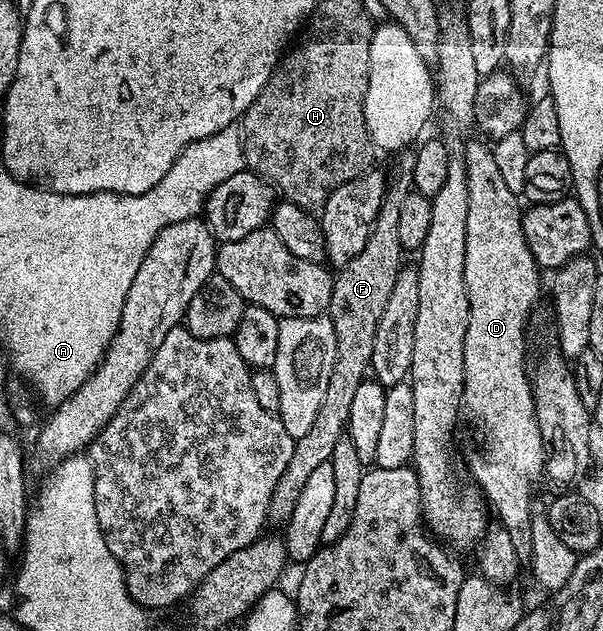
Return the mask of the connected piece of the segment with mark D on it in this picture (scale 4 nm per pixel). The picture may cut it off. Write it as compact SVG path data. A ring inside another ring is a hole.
M487 141L463 143L464 167L466 168L466 180L468 181L468 191L470 192L470 208L466 212L466 268L464 269L464 279L466 280L466 296L468 297L468 327L466 328L466 344L464 345L464 397L463 402L472 406L477 414L484 417L488 428L492 430L493 446L488 448L488 453L480 462L476 462L476 470L470 475L471 481L478 487L485 503L490 507L491 513L498 517L498 525L504 529L510 536L510 541L514 547L514 552L519 556L521 563L528 564L532 561L532 544L534 536L530 536L530 524L534 507L532 507L532 489L536 486L539 478L545 477L544 473L544 441L542 432L538 428L536 419L536 409L534 408L534 396L532 395L532 385L528 379L528 362L526 361L526 331L528 328L528 316L536 309L540 298L540 277L542 271L537 266L530 248L526 244L526 236L522 236L522 205L521 199L506 185L506 180L502 177L502 172L498 169L498 163L494 161L494 152L492 146Z

